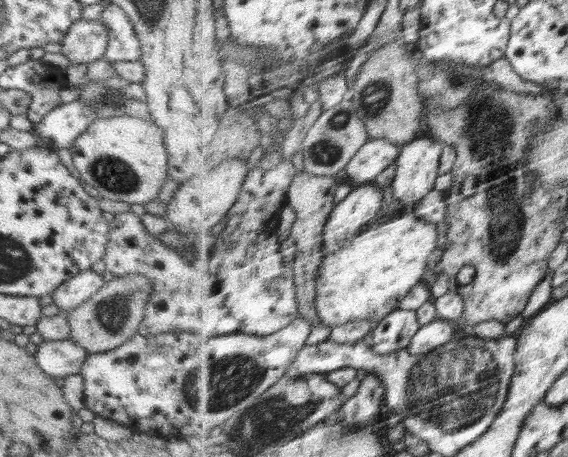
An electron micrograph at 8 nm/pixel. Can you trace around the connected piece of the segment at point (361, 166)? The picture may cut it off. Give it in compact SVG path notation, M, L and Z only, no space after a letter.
M371 137L347 166L347 179L353 185L373 183L401 154L402 146L395 142Z

